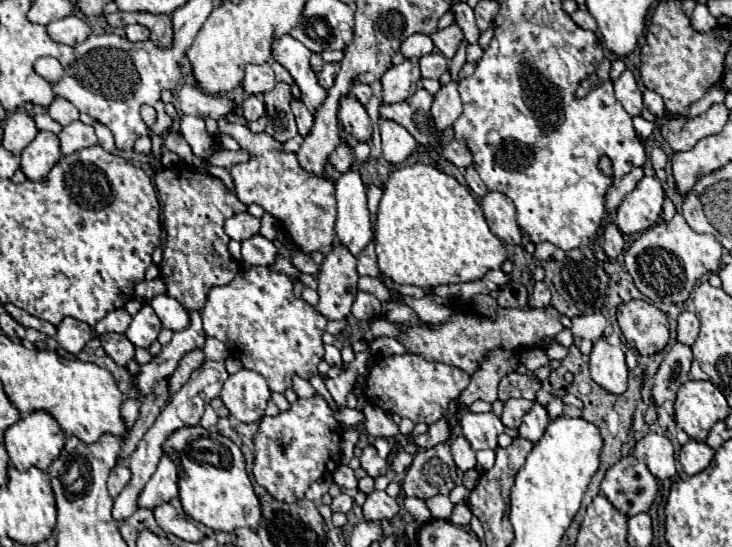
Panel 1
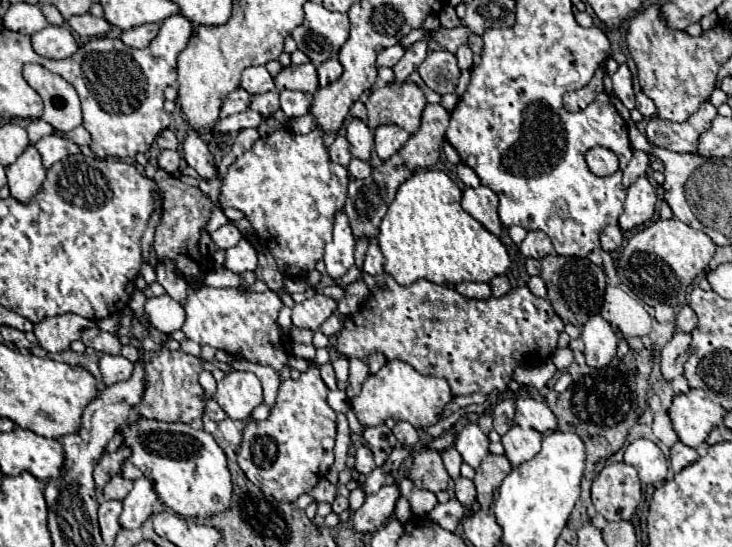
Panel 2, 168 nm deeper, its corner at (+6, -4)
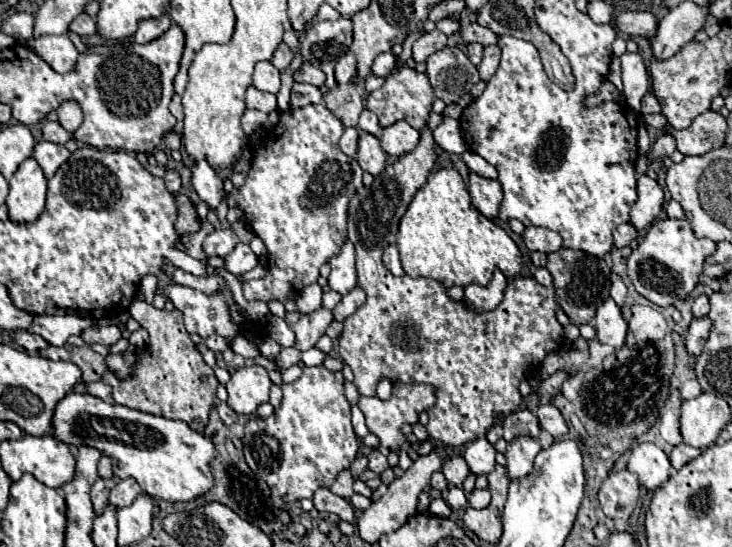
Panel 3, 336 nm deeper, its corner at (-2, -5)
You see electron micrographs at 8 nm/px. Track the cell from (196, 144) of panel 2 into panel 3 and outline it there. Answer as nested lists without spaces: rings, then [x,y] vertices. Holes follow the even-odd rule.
[[[200,160],[194,170],[192,170],[192,186],[196,190],[196,194],[200,196],[200,200],[210,208],[216,210],[220,200],[222,200],[222,178],[214,172],[214,168],[210,168],[210,164],[206,164],[206,160]]]

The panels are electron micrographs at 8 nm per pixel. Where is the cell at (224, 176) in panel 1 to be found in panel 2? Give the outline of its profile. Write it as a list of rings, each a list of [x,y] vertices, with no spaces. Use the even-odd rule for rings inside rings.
[[[230,221],[226,225],[222,225],[218,231],[212,233],[212,241],[220,247],[220,249],[230,249],[234,247],[238,241],[242,239],[242,233],[238,231],[238,227]]]

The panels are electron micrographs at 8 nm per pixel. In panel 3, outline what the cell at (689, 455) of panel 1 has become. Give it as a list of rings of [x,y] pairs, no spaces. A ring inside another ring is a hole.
[[[678,444],[678,446],[674,446],[672,452],[670,452],[670,462],[672,462],[672,466],[678,470],[678,468],[682,468],[686,462],[690,462],[692,458],[696,458],[696,456],[700,456],[700,454],[702,454],[700,448],[694,448],[694,446],[688,446],[688,444]]]

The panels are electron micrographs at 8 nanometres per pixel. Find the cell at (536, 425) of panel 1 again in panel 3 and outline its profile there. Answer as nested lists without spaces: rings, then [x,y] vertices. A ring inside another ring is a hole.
[[[520,436],[518,440],[508,444],[506,450],[506,470],[508,478],[522,478],[532,472],[532,462],[540,452],[540,440],[530,440],[528,436]]]

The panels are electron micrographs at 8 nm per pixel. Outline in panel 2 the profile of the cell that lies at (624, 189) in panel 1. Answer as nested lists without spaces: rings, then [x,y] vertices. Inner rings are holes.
[[[634,151],[634,157],[632,157],[632,161],[628,163],[628,167],[626,167],[626,171],[624,171],[622,187],[624,187],[624,189],[628,189],[628,187],[638,179],[638,177],[646,175],[648,165],[650,165],[650,157],[648,157],[648,153]]]

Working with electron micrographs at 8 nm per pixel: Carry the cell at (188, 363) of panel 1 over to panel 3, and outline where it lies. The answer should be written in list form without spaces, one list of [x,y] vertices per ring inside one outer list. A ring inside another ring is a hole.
[[[134,300],[128,308],[130,316],[148,330],[150,340],[134,364],[134,374],[120,380],[112,370],[106,370],[102,382],[112,388],[112,398],[116,404],[186,422],[192,430],[204,432],[208,424],[210,408],[214,406],[218,380],[214,370],[204,362],[202,354],[190,340],[190,334],[184,328],[182,312],[178,310],[158,310],[148,302]]]

